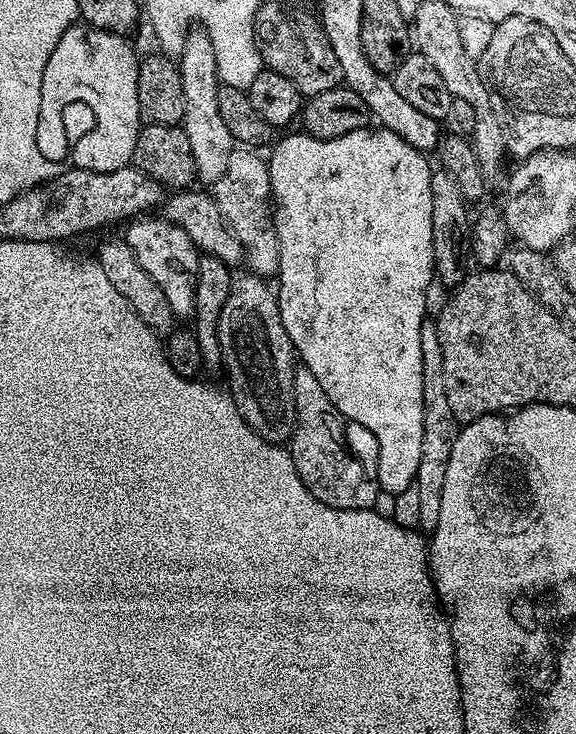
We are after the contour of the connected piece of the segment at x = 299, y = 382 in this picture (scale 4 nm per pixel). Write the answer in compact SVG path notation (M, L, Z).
M303 366L294 374L294 394L296 395L296 432L290 441L290 451L298 478L306 482L306 488L318 502L338 510L362 510L372 508L378 497L378 485L368 472L352 457L348 444L344 441L345 421L337 412L334 402L326 398L318 378Z

